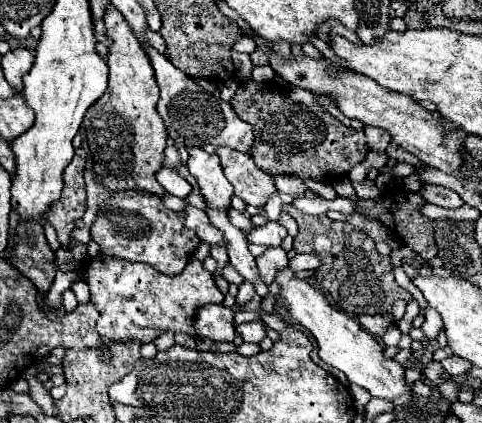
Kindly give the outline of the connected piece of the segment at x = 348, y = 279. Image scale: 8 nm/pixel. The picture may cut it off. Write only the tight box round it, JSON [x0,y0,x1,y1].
[285,205,411,317]

